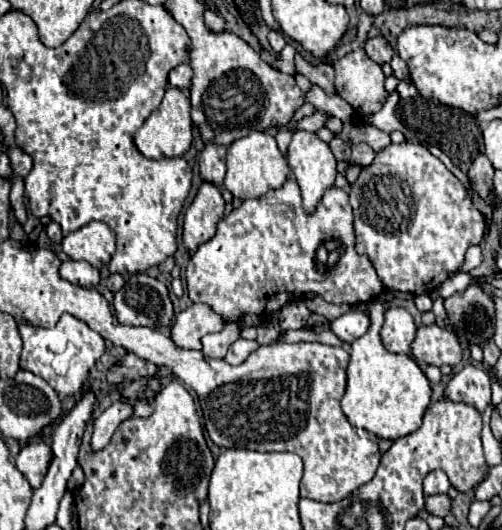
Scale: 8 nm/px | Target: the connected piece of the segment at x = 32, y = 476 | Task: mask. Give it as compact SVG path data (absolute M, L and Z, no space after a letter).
M30 442L20 448L20 454L16 456L16 468L26 476L32 488L38 488L46 476L50 458L52 450L48 442Z

